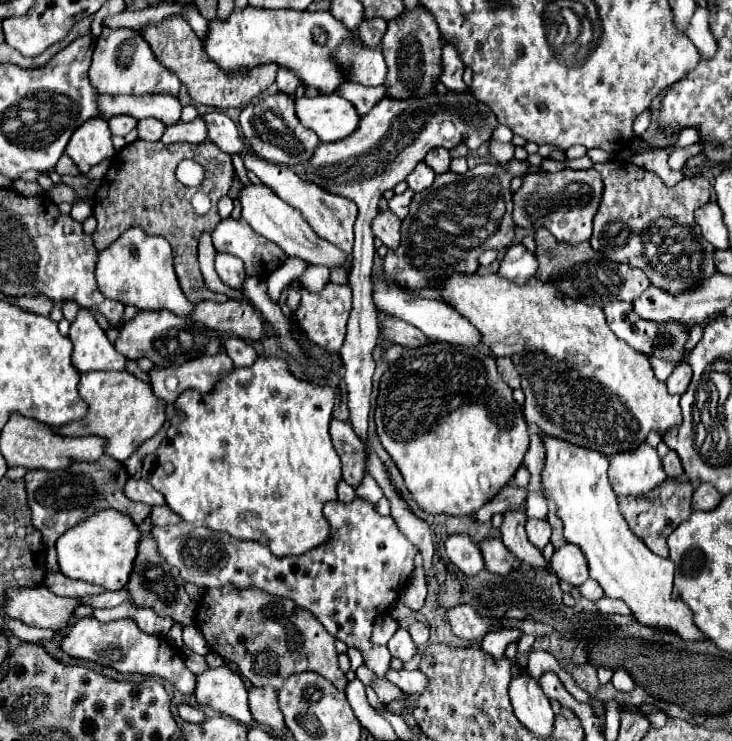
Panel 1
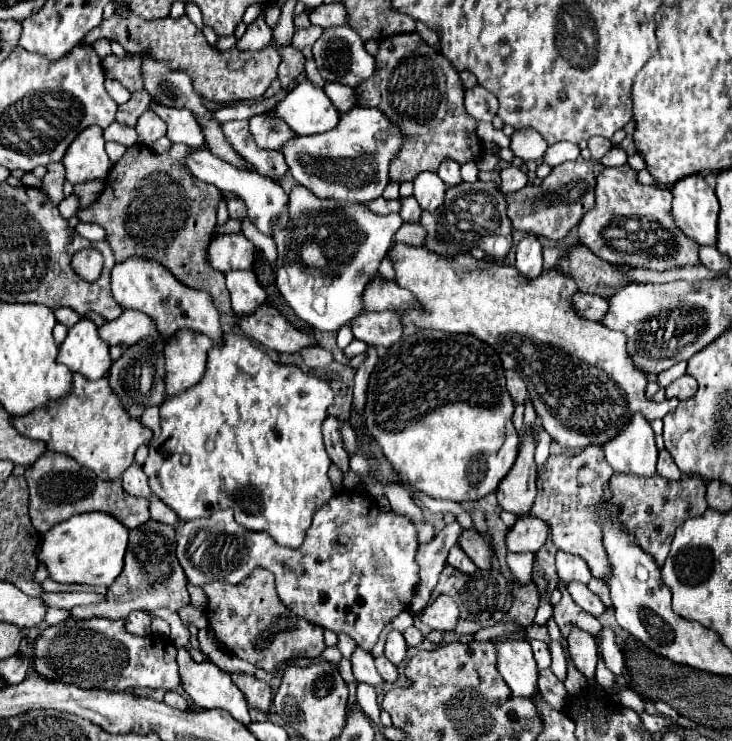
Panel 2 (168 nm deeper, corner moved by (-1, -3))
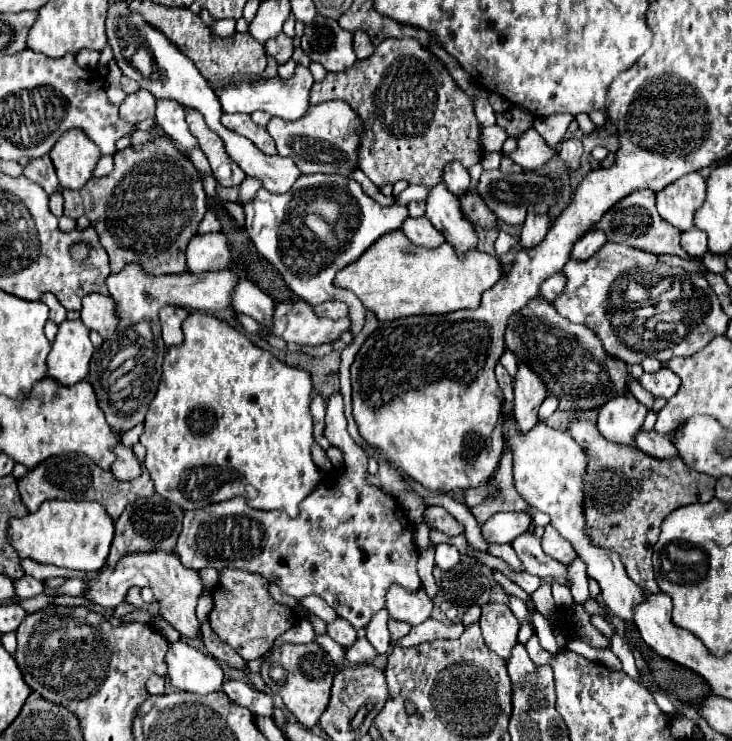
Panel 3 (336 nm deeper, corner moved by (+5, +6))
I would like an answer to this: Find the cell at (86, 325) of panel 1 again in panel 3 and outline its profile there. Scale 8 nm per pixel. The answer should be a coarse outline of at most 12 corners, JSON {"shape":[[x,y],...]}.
{"shape":[[64,320],[48,354],[48,378],[74,386],[94,346],[80,320]]}

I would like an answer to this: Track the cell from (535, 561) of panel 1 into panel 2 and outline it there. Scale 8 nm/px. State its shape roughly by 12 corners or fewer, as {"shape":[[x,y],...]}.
{"shape":[[524,435],[498,503],[522,519],[536,497],[536,441]]}

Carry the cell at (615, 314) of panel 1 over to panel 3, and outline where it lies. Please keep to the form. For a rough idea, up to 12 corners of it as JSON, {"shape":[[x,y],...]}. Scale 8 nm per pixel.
{"shape":[[560,272],[540,284],[540,294],[550,302],[564,290]]}

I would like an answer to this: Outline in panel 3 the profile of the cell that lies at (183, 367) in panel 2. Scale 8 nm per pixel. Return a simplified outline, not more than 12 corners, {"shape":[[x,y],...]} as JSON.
{"shape":[[164,306],[158,314],[166,346],[182,342],[182,306]]}

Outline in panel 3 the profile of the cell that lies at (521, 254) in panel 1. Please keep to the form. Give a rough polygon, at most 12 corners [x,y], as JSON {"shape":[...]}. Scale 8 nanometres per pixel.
{"shape":[[528,214],[520,246],[540,244],[550,226],[550,214]]}

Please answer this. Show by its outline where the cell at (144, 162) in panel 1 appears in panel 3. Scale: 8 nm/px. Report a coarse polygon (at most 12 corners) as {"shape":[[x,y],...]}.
{"shape":[[166,138],[114,154],[64,190],[112,272],[184,272],[206,214],[192,162]]}

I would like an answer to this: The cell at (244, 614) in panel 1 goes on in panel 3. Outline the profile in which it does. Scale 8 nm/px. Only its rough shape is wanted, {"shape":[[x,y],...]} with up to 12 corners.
{"shape":[[222,570],[212,630],[244,660],[296,622],[268,580]]}

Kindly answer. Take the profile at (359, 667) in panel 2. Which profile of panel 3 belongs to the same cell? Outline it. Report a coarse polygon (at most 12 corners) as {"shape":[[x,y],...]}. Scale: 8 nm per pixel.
{"shape":[[336,618],[326,632],[340,646],[356,640],[356,630],[348,620]]}

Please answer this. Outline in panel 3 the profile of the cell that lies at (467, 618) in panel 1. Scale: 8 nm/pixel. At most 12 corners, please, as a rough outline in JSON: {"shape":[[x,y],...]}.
{"shape":[[400,584],[386,592],[390,618],[422,624],[432,614],[424,588],[408,592]]}

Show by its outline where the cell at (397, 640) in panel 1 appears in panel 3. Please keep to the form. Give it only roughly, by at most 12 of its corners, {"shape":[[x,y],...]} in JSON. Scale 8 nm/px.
{"shape":[[380,610],[366,624],[366,638],[378,654],[390,650],[388,612]]}

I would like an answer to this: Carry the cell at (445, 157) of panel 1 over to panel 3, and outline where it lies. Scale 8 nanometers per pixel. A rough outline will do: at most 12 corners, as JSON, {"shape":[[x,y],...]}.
{"shape":[[460,162],[444,168],[444,184],[454,196],[472,188],[472,178]]}

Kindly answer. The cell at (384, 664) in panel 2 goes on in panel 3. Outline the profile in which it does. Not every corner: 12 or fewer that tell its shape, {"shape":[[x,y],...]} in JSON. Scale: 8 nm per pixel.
{"shape":[[364,636],[344,648],[350,664],[372,662],[376,650]]}

